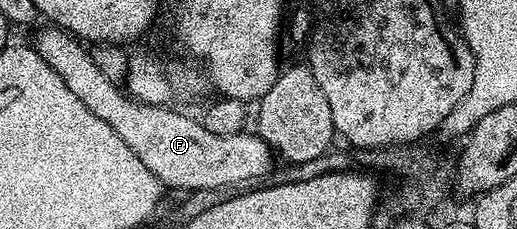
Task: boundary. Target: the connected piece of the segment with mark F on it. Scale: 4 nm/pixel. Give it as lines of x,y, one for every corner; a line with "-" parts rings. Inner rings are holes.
43,27
36,32
36,41
34,41
36,53
58,74
58,78
62,78
62,82
66,82
66,86
70,86
71,92
78,97
78,102
82,102
82,106
86,106
86,110
90,110
94,118
102,118
102,122
106,122
106,126
110,126
114,134
118,134
118,138
122,138
122,142
126,142
126,146
130,146
130,150
134,150
134,154
142,158
146,170
150,170
150,174
158,177
165,189
218,188
228,190
231,184
244,184
247,180
256,180
271,170
274,153
260,135
248,130
227,134
226,137
212,134
206,130
204,123
197,117
195,120
194,117
187,116
184,112
175,112
175,107
143,104
140,100
131,99
127,91
122,90
121,85
110,82
109,78
98,70
91,51
77,37
70,32
65,32
62,28

